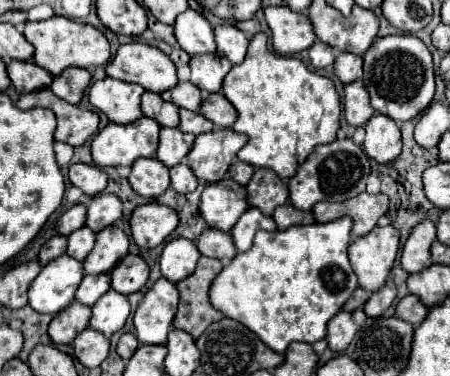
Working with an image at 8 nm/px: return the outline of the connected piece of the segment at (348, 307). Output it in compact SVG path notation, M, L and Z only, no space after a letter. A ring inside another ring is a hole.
M356 288L356 292L352 294L352 298L344 304L344 310L346 310L346 312L354 312L354 310L362 308L362 306L366 304L368 296L370 296L370 292L366 292L364 288Z

